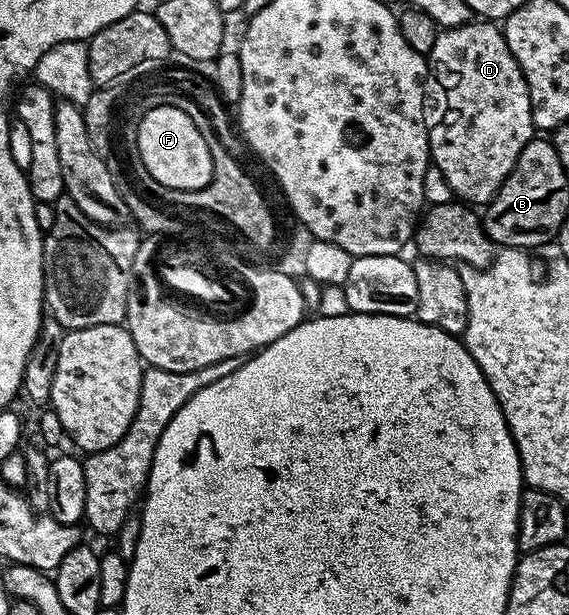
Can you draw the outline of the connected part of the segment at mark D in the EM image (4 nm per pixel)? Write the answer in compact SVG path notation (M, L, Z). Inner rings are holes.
M472 19L467 25L444 29L440 32L437 43L433 43L433 51L429 55L429 73L432 78L435 76L435 81L443 88L443 97L447 100L447 110L440 115L439 122L437 122L436 125L432 124L430 126L427 135L430 160L433 162L434 168L439 169L441 175L445 175L452 194L454 194L460 202L466 203L471 207L486 207L490 205L491 200L497 195L501 183L511 174L513 167L517 163L517 159L521 155L521 151L533 137L529 91L527 90L527 84L523 78L521 67L516 63L514 55L509 51L507 38L504 37L502 28L500 28L498 24L486 19Z

